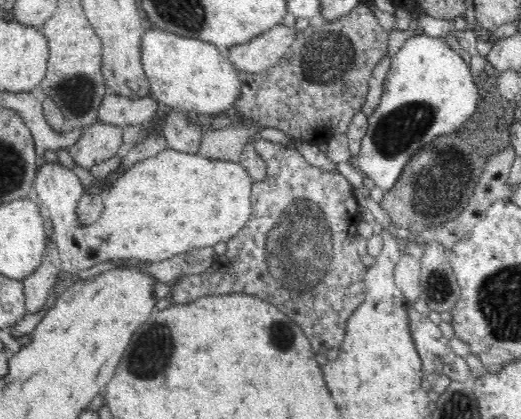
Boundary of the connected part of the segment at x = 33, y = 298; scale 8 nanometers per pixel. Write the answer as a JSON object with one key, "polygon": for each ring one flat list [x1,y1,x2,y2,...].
{"polygon":[[53,238,46,241,46,251,42,264,23,280,23,293,25,293,25,308,29,314,35,314,46,304,51,293,51,285,58,279,58,274,63,271,62,264]]}

